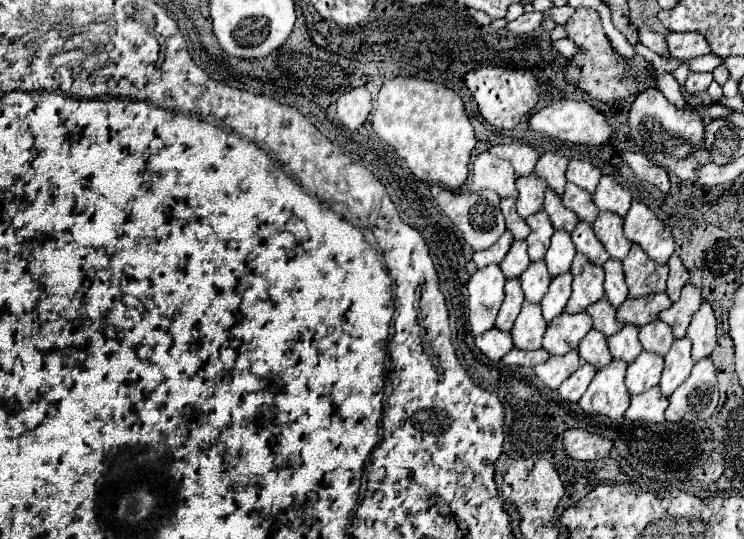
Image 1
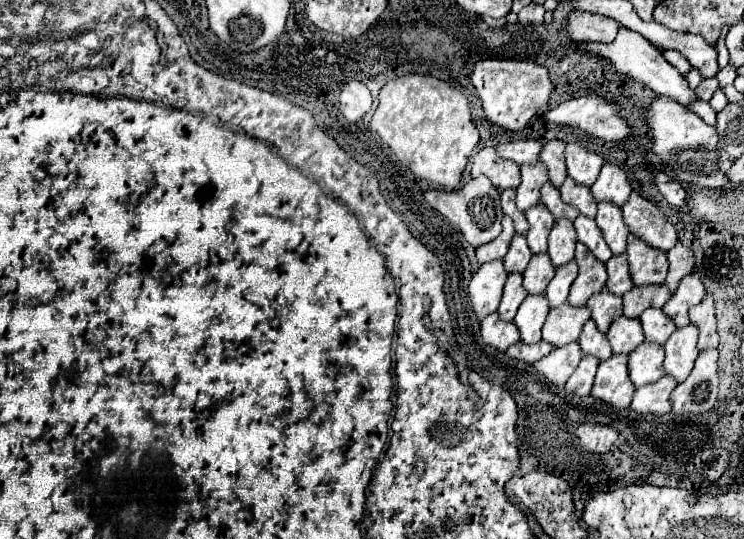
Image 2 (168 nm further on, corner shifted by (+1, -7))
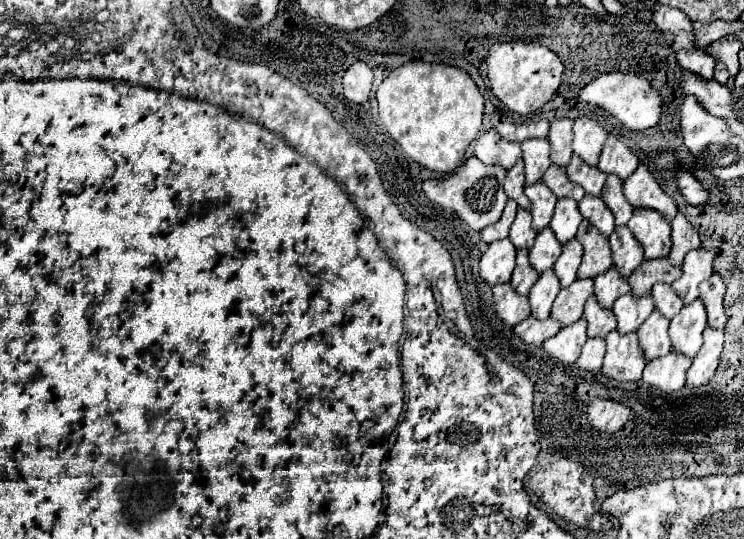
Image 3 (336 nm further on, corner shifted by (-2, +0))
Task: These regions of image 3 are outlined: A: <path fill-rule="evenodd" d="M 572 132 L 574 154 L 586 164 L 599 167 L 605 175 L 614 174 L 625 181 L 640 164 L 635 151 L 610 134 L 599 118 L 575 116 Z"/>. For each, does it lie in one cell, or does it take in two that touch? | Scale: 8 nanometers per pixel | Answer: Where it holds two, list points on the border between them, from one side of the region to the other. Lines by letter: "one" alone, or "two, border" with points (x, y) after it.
A: two, border (609, 133), (598, 155), (597, 165)

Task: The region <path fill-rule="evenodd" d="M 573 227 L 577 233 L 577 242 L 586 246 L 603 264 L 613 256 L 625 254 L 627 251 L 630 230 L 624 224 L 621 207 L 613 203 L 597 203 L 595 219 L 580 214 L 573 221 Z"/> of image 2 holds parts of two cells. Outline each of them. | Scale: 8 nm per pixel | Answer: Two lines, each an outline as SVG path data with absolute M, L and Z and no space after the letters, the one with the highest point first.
M610 202L597 203L595 221L613 256L625 254L630 230L624 224L621 207Z
M578 215L577 219L573 221L574 230L577 233L577 242L588 248L588 251L600 260L601 263L606 262L613 257L612 250L608 247L606 240L596 225L595 219L589 219L584 215Z

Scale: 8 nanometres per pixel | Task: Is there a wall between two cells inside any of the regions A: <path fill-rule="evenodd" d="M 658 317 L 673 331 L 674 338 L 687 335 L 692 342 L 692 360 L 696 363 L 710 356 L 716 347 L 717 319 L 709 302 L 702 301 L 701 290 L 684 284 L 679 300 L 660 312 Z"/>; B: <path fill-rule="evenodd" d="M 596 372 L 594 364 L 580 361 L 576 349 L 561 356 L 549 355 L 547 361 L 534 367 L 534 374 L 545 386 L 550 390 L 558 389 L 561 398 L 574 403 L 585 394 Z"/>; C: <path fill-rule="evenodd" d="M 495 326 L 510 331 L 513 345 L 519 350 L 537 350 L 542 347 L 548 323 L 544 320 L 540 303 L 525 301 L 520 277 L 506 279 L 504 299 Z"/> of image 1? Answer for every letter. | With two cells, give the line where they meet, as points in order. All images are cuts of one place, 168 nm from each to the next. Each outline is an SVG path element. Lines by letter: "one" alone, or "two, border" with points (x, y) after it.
A: two, border (702, 301), (691, 316), (686, 334)
B: two, border (582, 363), (569, 375), (558, 388)
C: two, border (524, 300), (520, 305), (520, 310), (510, 330)

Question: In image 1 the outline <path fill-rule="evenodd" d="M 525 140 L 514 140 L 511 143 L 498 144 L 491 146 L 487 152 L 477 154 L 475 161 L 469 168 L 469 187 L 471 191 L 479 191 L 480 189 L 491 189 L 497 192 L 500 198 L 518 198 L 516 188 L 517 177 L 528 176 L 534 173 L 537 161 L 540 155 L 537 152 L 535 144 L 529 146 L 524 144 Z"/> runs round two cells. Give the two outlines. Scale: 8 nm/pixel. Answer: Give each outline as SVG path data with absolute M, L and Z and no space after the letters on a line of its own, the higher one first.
M514 140L511 143L501 143L497 146L491 146L490 152L499 156L499 158L508 160L512 164L517 177L528 176L534 173L540 155L535 144L529 146L529 144L524 144L526 142L525 140Z
M489 151L477 154L469 168L469 187L471 191L491 189L500 198L518 198L516 188L517 176L508 160Z

